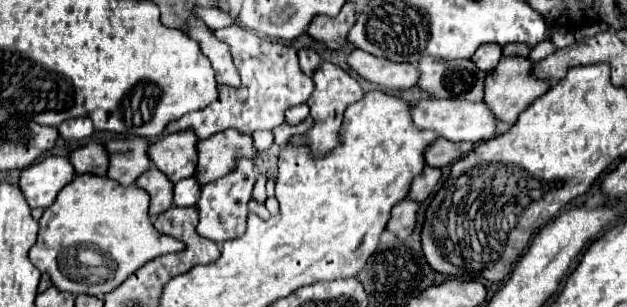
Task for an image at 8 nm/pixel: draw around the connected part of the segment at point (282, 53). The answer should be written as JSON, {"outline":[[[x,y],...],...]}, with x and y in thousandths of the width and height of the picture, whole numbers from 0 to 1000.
{"outline":[[[378,78],[343,98],[343,117],[365,150],[372,208],[384,248],[384,280],[349,280],[349,313],[343,332],[337,332],[324,358],[295,371],[295,384],[285,384],[282,397],[273,397],[266,410],[266,430],[289,430],[305,417],[311,443],[324,456],[362,417],[375,417],[391,436],[404,436],[407,423],[435,423],[455,391],[451,365],[458,352],[493,326],[499,300],[499,261],[480,235],[474,208],[474,169],[464,150],[429,137]]]}

